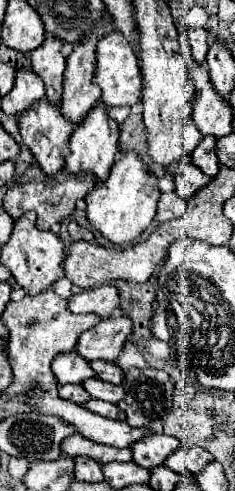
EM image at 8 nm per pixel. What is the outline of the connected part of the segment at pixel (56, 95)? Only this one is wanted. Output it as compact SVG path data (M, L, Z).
M49 36L45 42L31 52L31 68L39 74L45 82L47 100L53 104L61 102L63 92L63 72L65 72L65 56L63 56L63 42L51 40Z

